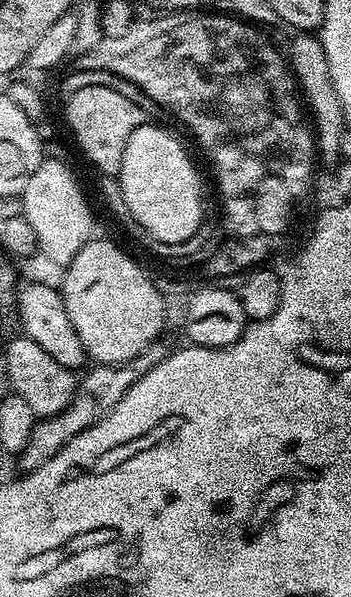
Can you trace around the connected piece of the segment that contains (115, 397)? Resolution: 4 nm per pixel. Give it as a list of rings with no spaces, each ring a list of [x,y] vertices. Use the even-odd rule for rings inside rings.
[[[163,339],[154,341],[145,351],[141,351],[141,355],[137,355],[125,363],[92,364],[90,366],[92,369],[88,368],[82,374],[84,377],[78,378],[75,394],[69,407],[65,407],[65,411],[52,417],[36,420],[33,435],[29,435],[29,443],[25,443],[25,451],[21,451],[17,455],[17,461],[23,471],[30,471],[45,464],[53,455],[57,455],[57,451],[61,451],[61,447],[65,447],[65,443],[69,443],[69,439],[81,435],[81,431],[93,427],[98,421],[103,421],[105,415],[109,415],[109,411],[113,411],[113,407],[117,407],[117,403],[121,403],[121,399],[125,399],[129,387],[133,387],[133,383],[137,383],[137,379],[141,379],[141,375],[153,371],[153,367],[157,367],[157,363],[161,363],[167,357],[169,346],[165,341]]]

